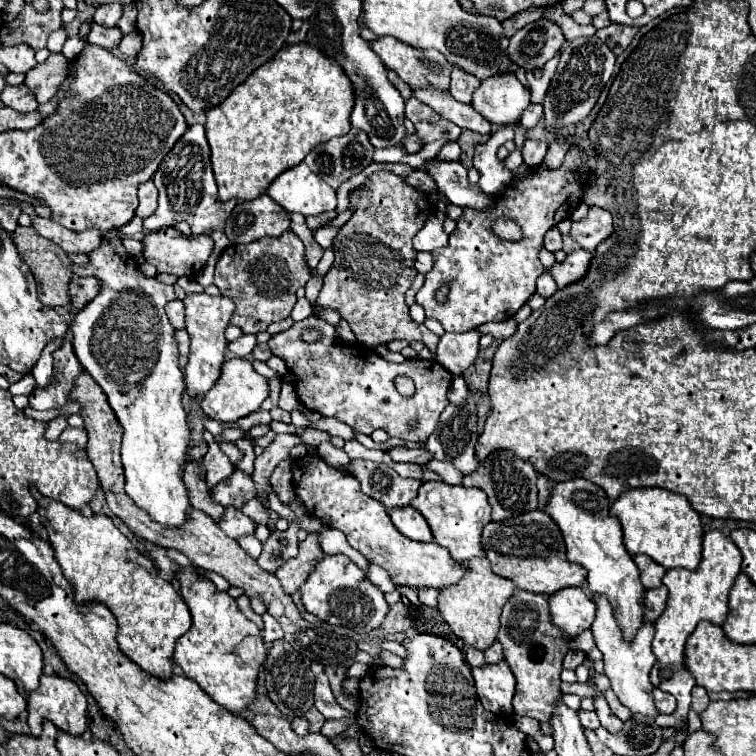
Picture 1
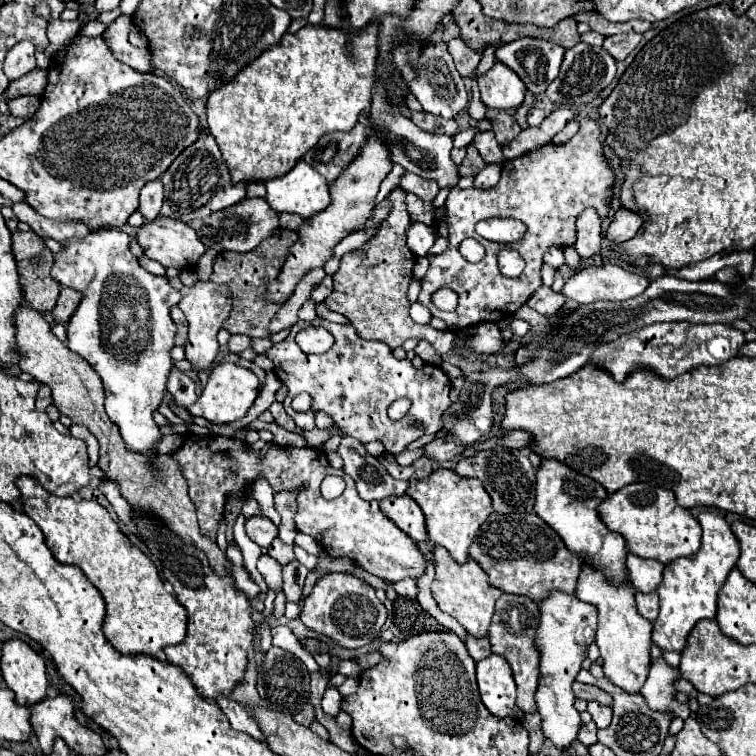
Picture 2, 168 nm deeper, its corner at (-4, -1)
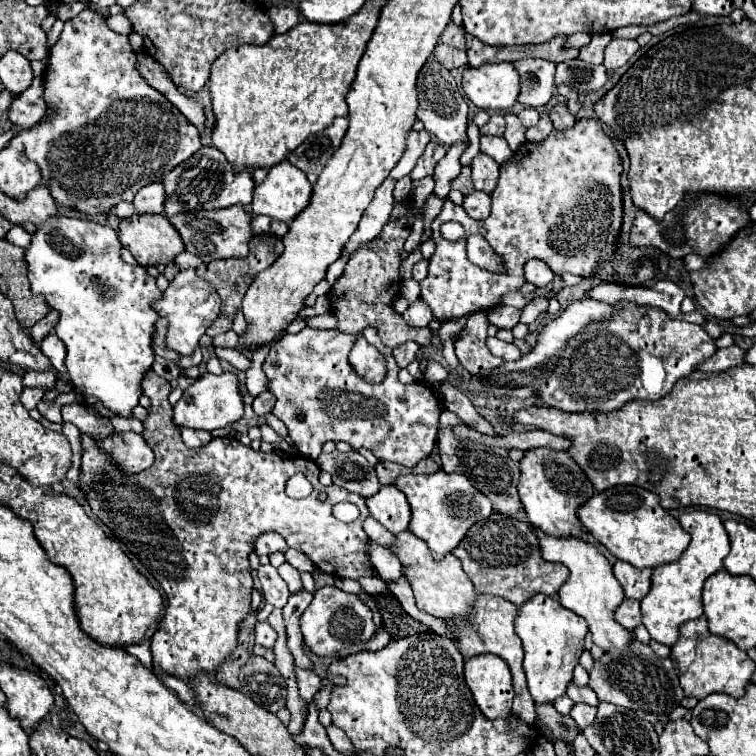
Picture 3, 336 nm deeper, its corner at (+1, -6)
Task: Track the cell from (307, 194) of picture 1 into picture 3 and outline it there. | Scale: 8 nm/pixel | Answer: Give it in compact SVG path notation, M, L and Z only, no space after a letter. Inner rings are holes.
M287 160L269 168L263 184L255 186L251 212L265 214L273 220L291 222L301 210L305 210L311 198L311 182Z

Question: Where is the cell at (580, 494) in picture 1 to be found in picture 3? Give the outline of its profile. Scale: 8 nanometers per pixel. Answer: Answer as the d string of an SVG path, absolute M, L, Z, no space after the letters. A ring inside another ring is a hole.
M531 448L519 460L519 484L517 492L533 528L545 530L553 536L581 536L583 526L577 518L577 508L583 500L593 496L593 484L567 452L551 448Z

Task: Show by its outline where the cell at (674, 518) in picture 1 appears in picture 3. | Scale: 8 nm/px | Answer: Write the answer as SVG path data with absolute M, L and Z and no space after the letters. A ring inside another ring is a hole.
M611 486L581 504L577 516L593 538L615 558L631 562L637 568L653 568L677 560L689 544L689 534L667 510L661 508L657 494L639 486Z

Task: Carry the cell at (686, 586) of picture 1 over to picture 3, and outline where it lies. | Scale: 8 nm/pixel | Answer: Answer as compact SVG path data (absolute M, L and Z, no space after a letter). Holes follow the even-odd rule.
M693 510L681 514L677 522L691 534L691 542L675 562L659 564L653 568L651 590L641 600L641 616L645 628L649 630L653 640L667 646L673 646L677 642L681 624L695 620L703 614L703 604L701 604L703 582L711 574L723 568L723 560L729 554L729 538L717 514L705 510Z

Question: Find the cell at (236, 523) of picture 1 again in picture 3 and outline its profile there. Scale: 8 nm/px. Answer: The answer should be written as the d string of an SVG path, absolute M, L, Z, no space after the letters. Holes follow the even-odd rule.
M271 532L271 534L263 534L261 538L257 538L257 542L255 542L255 552L257 552L257 556L269 556L269 554L273 554L273 552L287 552L289 550L289 546L287 546L287 542L279 536L279 534L275 534L275 532Z

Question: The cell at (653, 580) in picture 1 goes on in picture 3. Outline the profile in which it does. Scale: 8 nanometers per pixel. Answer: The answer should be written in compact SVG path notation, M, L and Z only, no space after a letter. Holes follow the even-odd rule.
M617 560L613 566L613 574L623 586L625 598L635 598L641 600L651 586L651 568L635 568L629 562Z

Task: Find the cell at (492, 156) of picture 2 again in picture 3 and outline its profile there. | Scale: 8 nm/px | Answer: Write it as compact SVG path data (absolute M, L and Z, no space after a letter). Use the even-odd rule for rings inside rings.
M477 154L473 158L471 164L471 178L473 178L473 186L479 192L491 194L497 186L497 178L499 178L499 164L493 162L493 158L489 158L487 154Z

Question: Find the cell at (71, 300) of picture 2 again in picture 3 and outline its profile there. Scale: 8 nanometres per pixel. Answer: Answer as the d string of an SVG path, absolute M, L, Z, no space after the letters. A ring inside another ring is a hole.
M49 310L49 314L47 314L45 318L41 318L35 326L31 326L31 330L29 330L31 340L39 344L39 342L53 330L55 324L57 324L57 312L55 312L55 310Z

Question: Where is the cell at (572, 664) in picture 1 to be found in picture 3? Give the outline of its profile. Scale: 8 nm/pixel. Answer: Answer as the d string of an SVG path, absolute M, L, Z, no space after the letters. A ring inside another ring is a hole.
M537 594L529 598L525 606L517 608L515 634L523 642L523 670L535 702L555 702L555 698L565 694L567 684L573 680L573 668L583 652L583 640L587 630L589 628L585 626L583 618L577 618L577 614L565 610L555 598L545 594Z

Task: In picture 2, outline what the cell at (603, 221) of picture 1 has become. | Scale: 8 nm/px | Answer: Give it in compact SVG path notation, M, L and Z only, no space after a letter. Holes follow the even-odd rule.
M618 209L608 231L606 231L606 239L612 243L628 241L638 233L640 225L642 225L642 219L636 213L630 213L626 209Z

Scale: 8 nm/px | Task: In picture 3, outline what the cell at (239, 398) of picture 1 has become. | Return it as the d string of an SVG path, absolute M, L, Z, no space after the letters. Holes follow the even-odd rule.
M211 372L197 378L181 396L181 400L173 406L173 424L179 428L193 430L215 430L237 422L243 416L243 398L239 394L237 376L231 372L223 372L215 376Z

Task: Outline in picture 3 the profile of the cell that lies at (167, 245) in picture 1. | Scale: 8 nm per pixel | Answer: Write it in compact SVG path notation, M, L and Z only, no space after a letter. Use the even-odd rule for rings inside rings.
M133 214L119 222L119 242L139 264L169 264L181 254L183 242L163 214Z

